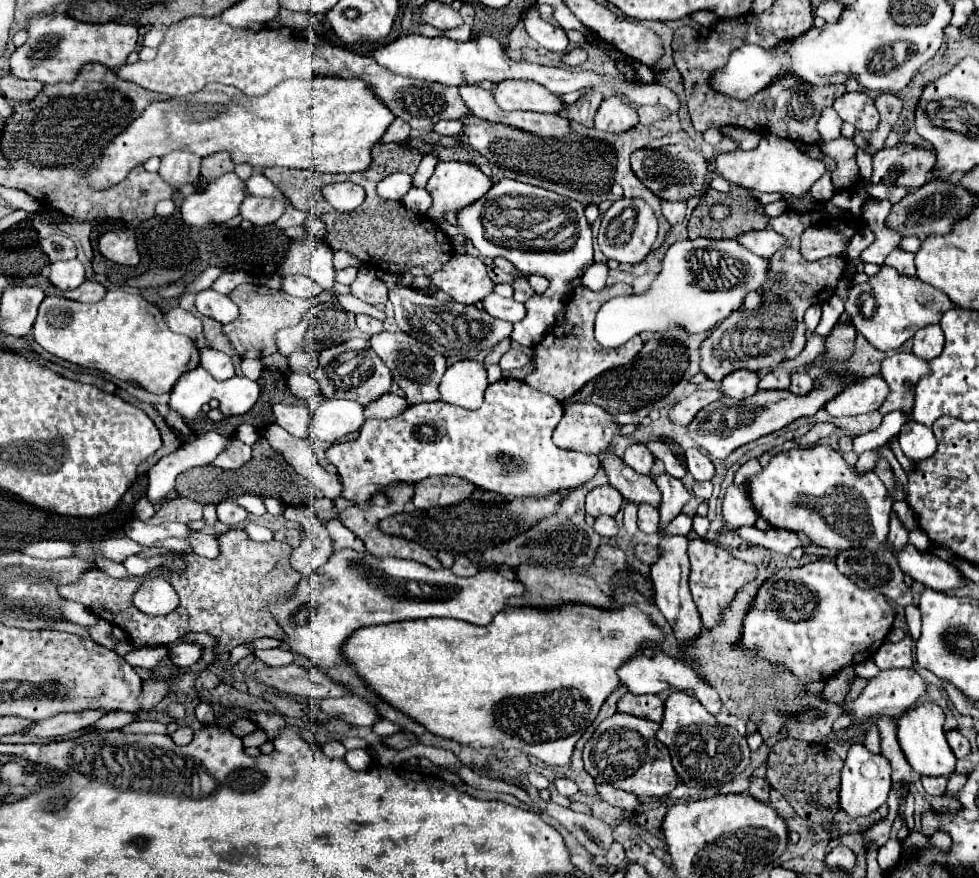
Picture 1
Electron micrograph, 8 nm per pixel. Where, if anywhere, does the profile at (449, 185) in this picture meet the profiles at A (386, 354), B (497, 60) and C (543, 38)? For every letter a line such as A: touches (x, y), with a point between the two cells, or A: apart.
A: apart
B: apart
C: apart

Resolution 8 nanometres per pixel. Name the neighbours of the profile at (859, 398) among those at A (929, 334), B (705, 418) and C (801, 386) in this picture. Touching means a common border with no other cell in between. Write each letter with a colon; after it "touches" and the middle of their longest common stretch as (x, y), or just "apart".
A: apart
B: touches (840, 391)
C: apart

